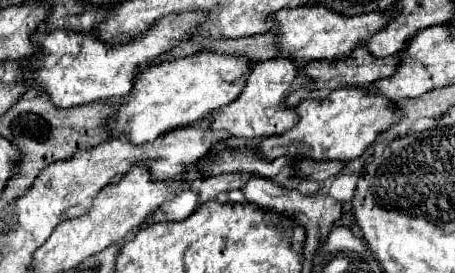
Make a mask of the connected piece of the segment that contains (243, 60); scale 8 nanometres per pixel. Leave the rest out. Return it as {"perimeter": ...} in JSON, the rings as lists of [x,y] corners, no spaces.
{"perimeter":[[[200,51],[200,53],[188,55],[188,57],[176,57],[172,61],[164,61],[160,65],[148,67],[144,73],[140,73],[136,77],[134,89],[128,95],[128,103],[124,103],[120,107],[116,119],[110,123],[112,137],[126,135],[132,143],[140,145],[140,143],[154,141],[156,137],[160,137],[162,133],[168,133],[172,129],[192,125],[198,119],[214,113],[216,109],[228,105],[230,101],[234,101],[234,97],[238,97],[238,93],[242,93],[242,85],[246,85],[246,73],[250,73],[252,67],[254,67],[254,63],[246,55],[224,55],[224,53],[214,53],[214,51]]]}

